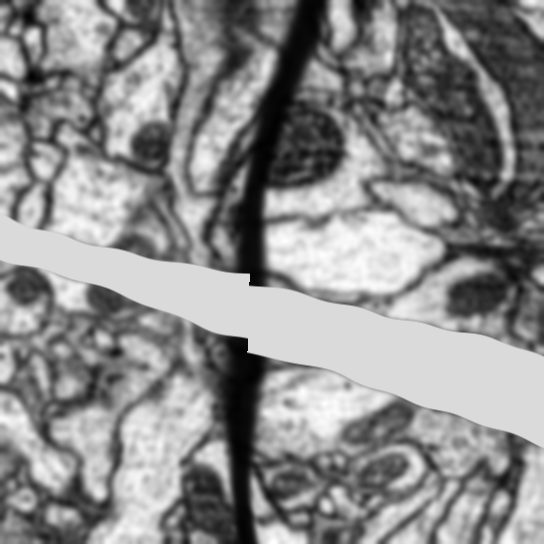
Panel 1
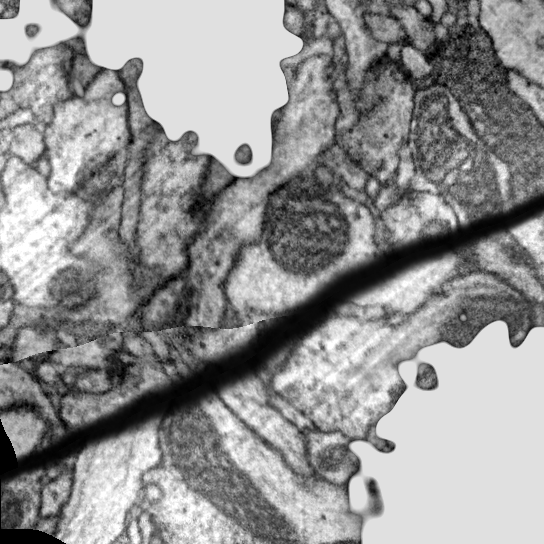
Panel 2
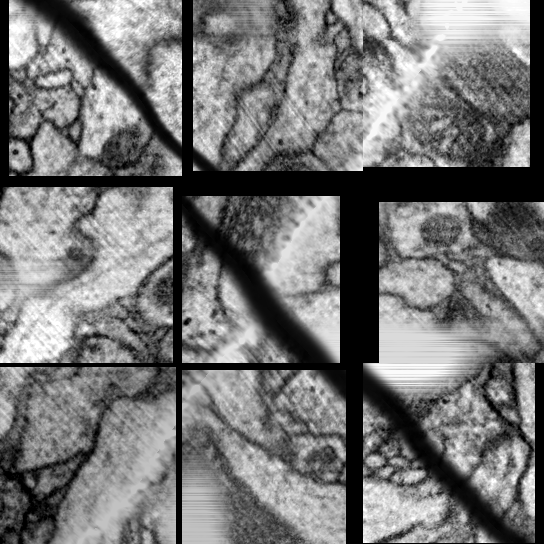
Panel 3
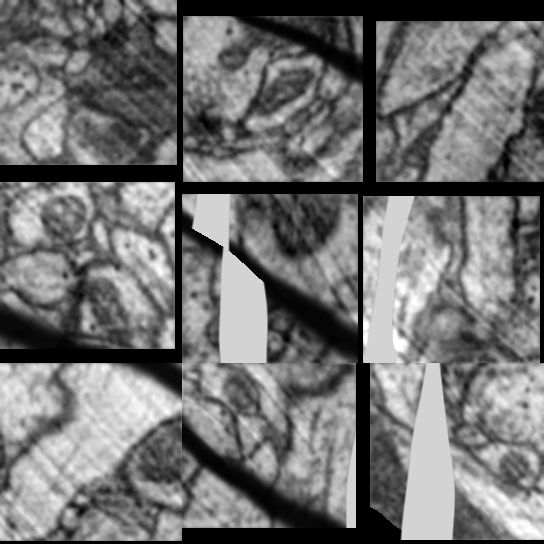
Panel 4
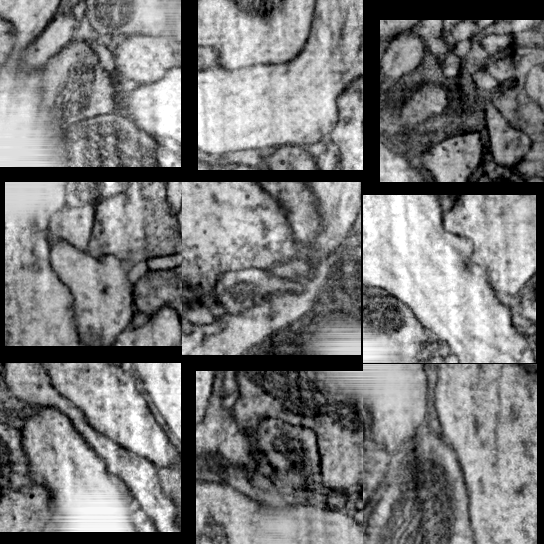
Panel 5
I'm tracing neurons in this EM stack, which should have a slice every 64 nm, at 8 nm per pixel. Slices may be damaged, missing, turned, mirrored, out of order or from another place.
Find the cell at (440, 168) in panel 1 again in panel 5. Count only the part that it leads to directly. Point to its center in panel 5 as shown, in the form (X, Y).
(118, 2)

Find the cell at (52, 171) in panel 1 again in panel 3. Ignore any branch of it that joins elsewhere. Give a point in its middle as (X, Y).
(15, 153)

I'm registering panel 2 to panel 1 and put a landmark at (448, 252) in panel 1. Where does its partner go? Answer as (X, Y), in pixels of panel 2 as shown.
(473, 264)

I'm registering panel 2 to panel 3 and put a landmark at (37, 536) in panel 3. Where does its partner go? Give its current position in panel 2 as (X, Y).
(53, 502)

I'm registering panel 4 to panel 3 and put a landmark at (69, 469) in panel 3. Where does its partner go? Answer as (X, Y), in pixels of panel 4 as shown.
(439, 105)

